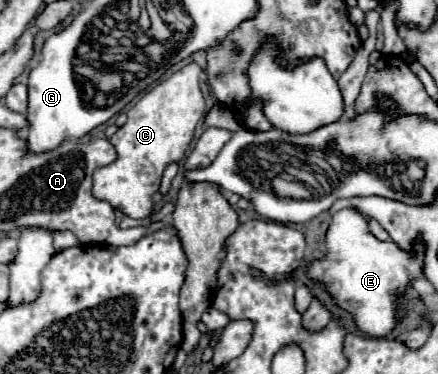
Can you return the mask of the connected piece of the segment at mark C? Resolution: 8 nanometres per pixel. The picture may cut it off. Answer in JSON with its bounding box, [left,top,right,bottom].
[93,64,205,218]

